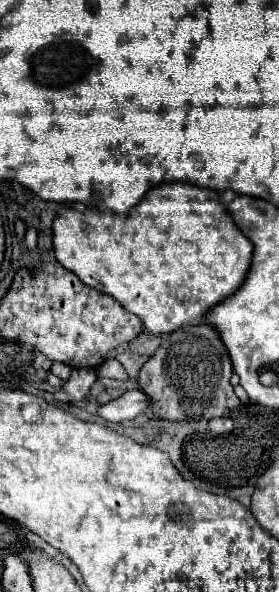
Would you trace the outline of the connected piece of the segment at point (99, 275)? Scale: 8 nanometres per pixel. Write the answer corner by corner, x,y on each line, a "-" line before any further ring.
161,183
157,187
153,187
143,199
141,203
131,209
129,213
111,213
111,211
97,211
97,209
87,209
87,211
73,211
73,209
61,209
53,221
53,249
55,249
55,257
57,261
73,271
85,285
107,293
111,297
115,297
129,313
135,313
141,323
143,323
143,331
151,333
151,335
163,335
163,333
171,333
179,327
187,327
193,323
201,323
203,317
207,317
207,313
219,305
223,299
227,299
229,295
233,295
241,285
243,279
247,277
247,271
251,267
251,257
253,257
253,247
251,241
237,229
237,225
231,221
231,213
227,213
225,203
213,195
213,189
205,189
205,187
197,187
191,183

